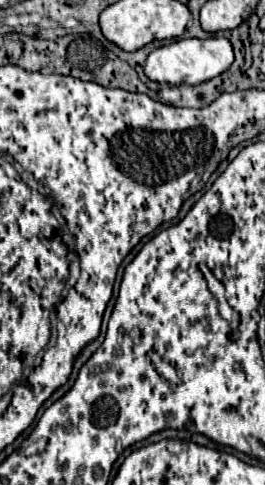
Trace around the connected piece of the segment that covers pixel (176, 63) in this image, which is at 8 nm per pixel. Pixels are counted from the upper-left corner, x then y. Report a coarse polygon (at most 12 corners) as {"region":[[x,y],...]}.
{"region":[[226,37],[154,49],[150,81],[200,85],[234,61]]}

